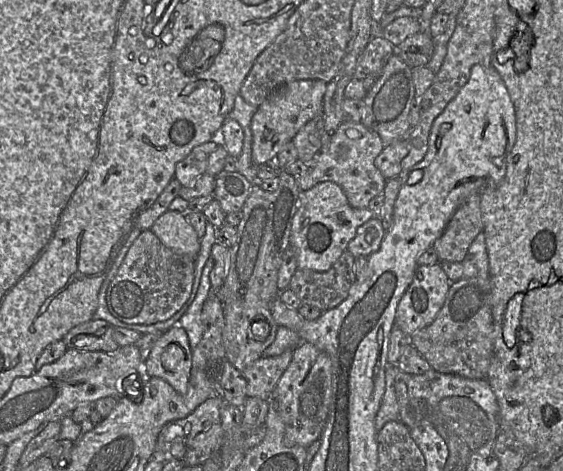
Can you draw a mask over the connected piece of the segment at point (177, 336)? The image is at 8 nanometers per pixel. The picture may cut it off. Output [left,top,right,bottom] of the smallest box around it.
[145,325,192,396]

